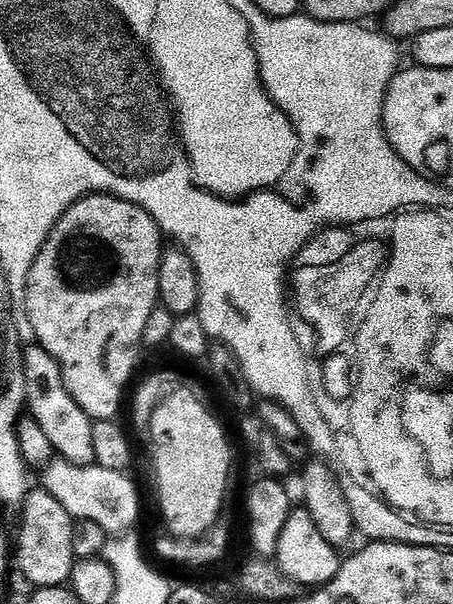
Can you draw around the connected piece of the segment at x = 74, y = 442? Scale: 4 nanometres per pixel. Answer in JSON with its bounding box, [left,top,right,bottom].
[24,346,96,466]

